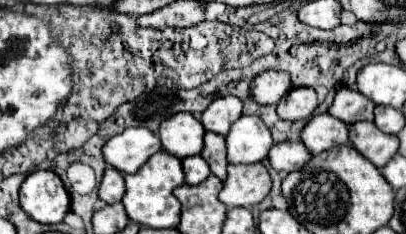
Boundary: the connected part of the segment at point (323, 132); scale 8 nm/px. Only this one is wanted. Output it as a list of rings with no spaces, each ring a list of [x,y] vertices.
[[[331,114],[313,116],[301,132],[301,142],[311,154],[319,154],[333,146],[349,144],[347,124],[343,120],[333,118]]]

